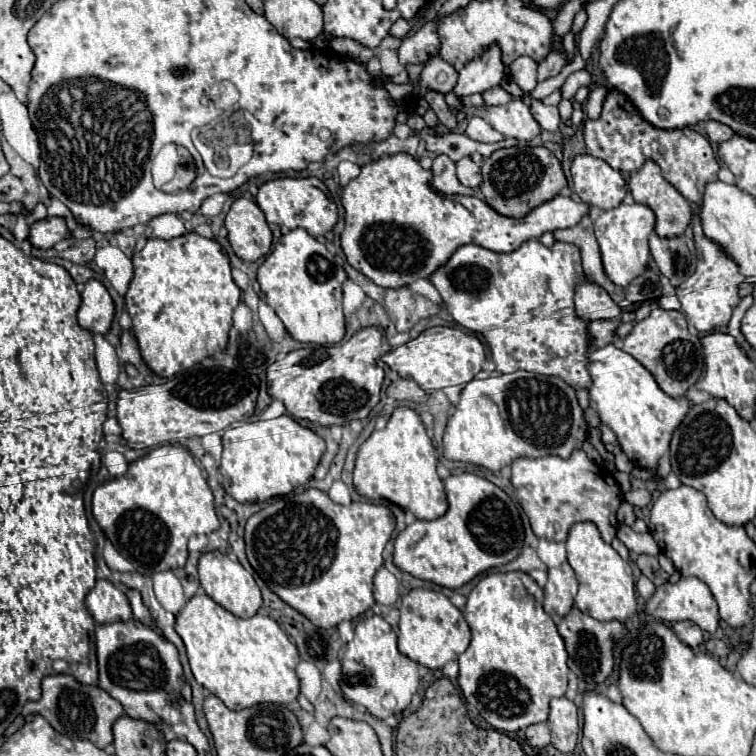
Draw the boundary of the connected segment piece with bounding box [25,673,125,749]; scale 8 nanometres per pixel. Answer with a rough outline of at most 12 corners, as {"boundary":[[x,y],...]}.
{"boundary":[[71,675],[41,681],[43,697],[27,713],[57,733],[113,741],[123,707],[97,685]]}

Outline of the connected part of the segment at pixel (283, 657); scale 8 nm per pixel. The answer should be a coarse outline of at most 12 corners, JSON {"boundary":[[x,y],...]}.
{"boundary":[[195,595],[177,615],[197,683],[229,709],[297,699],[271,617]]}

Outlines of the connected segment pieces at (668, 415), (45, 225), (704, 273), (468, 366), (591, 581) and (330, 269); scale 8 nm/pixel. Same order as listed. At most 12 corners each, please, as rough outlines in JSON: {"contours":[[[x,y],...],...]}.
{"contours":[[[613,343],[589,353],[589,405],[655,469],[691,409]],[[47,217],[31,225],[29,241],[51,249],[69,237],[63,217]],[[693,225],[697,271],[677,287],[681,311],[709,335],[739,305],[739,273]],[[431,327],[383,361],[423,391],[469,383],[475,333]],[[575,523],[575,607],[597,621],[635,613],[633,571],[593,523]],[[305,229],[257,271],[295,341],[345,335],[335,255]]]}

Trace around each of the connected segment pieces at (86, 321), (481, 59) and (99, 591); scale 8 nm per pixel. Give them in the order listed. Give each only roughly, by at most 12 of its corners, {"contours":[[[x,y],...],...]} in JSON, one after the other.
{"contours":[[[89,279],[77,309],[79,325],[107,333],[115,305],[103,283]],[[491,45],[461,69],[445,95],[457,107],[459,95],[483,93],[505,77],[499,45]],[[107,579],[85,605],[97,623],[133,617],[127,595]]]}

